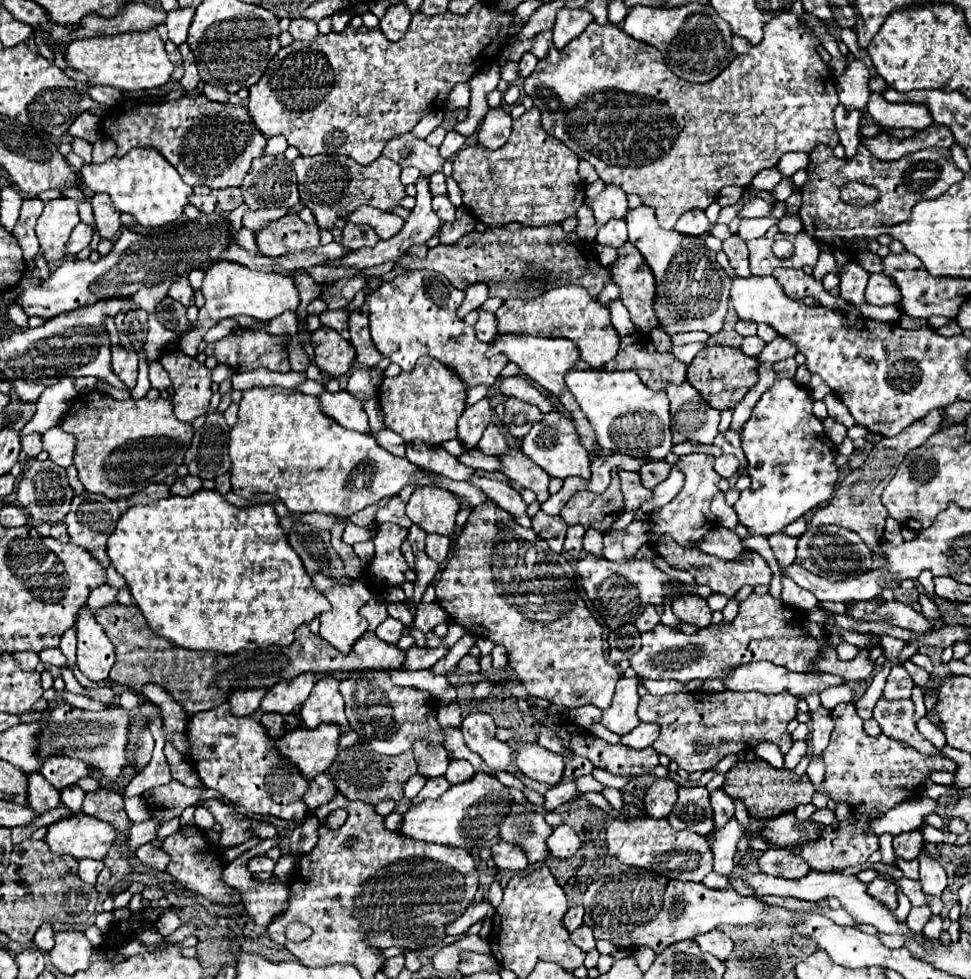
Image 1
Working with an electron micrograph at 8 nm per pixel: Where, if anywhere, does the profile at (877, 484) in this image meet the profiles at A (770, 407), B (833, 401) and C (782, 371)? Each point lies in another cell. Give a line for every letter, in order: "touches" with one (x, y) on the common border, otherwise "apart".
A: touches (830, 497)
B: apart
C: apart

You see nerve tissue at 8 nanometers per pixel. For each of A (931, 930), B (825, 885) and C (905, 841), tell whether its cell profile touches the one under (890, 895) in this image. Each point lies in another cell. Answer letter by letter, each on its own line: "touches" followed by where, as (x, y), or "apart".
A: apart
B: touches (877, 899)
C: apart

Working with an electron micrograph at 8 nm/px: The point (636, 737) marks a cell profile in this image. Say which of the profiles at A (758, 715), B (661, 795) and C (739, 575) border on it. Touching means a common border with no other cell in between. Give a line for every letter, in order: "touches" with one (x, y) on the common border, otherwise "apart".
A: touches (657, 726)
B: apart
C: apart

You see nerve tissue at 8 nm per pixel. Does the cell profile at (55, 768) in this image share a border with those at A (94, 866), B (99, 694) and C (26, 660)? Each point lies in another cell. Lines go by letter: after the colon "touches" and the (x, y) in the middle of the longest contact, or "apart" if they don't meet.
A: apart
B: apart
C: apart

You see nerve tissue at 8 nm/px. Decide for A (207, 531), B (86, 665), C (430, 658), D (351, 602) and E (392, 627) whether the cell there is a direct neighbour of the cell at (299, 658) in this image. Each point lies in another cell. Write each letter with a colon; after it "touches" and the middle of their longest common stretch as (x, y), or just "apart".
A: touches (174, 642)
B: touches (110, 641)
C: touches (404, 660)
D: touches (338, 649)
E: touches (383, 639)

